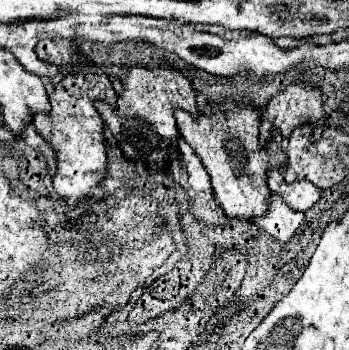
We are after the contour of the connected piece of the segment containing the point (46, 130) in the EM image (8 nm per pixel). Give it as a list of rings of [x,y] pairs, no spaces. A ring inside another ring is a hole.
[[[45,38],[35,46],[35,52],[39,56],[39,60],[55,64],[61,68],[61,76],[53,88],[53,92],[49,94],[49,102],[51,102],[51,112],[37,112],[33,114],[33,126],[37,128],[37,132],[49,140],[49,144],[55,148],[57,152],[57,176],[53,178],[53,186],[55,190],[69,202],[69,206],[75,206],[83,196],[87,196],[103,178],[105,178],[105,170],[107,170],[107,156],[105,156],[105,146],[103,146],[103,120],[95,110],[95,100],[105,100],[111,106],[115,106],[117,94],[111,86],[109,76],[95,64],[89,62],[89,58],[83,56],[81,48],[77,46],[75,40],[65,40],[65,38]]]

